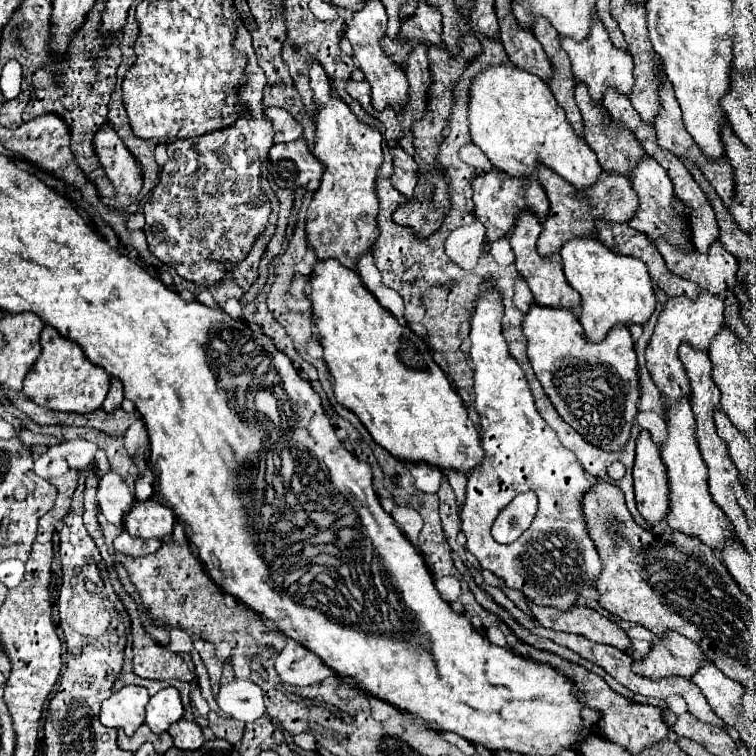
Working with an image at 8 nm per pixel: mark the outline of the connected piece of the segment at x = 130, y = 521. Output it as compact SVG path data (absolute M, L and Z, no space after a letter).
M148 499L148 501L138 501L130 513L126 513L124 529L132 537L142 537L142 539L164 539L172 535L174 529L174 513L166 505Z

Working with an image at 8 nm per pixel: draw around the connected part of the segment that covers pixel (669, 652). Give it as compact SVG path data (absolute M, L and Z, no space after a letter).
M672 631L672 633L666 633L666 637L660 639L658 643L654 643L648 657L634 663L632 671L646 679L664 679L664 677L674 677L674 675L692 679L692 675L702 667L702 661L706 661L706 655L702 653L702 649L698 645L694 645L694 641Z

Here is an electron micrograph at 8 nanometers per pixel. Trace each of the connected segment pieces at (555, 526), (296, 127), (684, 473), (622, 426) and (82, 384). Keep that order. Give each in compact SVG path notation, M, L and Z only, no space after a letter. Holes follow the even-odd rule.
M486 283L482 297L478 299L476 311L472 315L472 329L470 329L470 343L472 343L470 359L474 363L474 395L476 395L474 407L482 417L480 435L482 435L482 447L486 451L486 457L482 465L476 467L468 477L466 501L460 513L462 533L466 537L466 549L478 559L480 569L492 571L508 587L520 591L528 601L536 605L556 607L566 611L578 605L578 597L584 589L582 583L594 585L602 571L602 561L598 557L596 545L590 539L590 535L586 535L586 519L582 513L582 497L584 493L590 491L592 481L588 479L586 471L582 469L574 453L570 453L558 441L558 435L554 433L554 429L550 429L550 425L546 425L546 421L538 415L526 377L520 365L508 353L508 345L502 335L502 315L504 315L502 297L498 295L498 291L490 289L490 283ZM524 491L536 491L538 495L540 511L536 519L518 537L518 543L508 543L508 545L496 543L490 535L490 527L494 519L518 493L524 493Z
M264 107L264 115L272 121L274 127L274 143L290 143L302 137L302 125L280 107Z
M680 399L676 405L666 409L666 423L668 423L668 441L662 451L662 461L668 469L668 481L670 481L670 511L668 511L668 525L672 531L700 537L710 549L722 551L732 537L736 537L734 529L730 527L728 517L718 509L718 505L712 501L708 493L708 469L704 465L704 459L698 449L696 441L696 421L690 409L690 401Z
M532 305L524 315L528 359L558 415L590 445L606 451L624 449L638 413L638 361L626 327L616 327L602 343L592 343L568 309Z
M50 325L42 329L40 345L42 345L42 353L32 365L32 369L26 373L22 391L36 405L56 411L90 413L94 409L100 409L110 389L108 387L110 375L102 367L90 363L76 343L64 343L64 337Z

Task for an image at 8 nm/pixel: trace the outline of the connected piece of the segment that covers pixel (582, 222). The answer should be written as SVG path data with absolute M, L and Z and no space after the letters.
M538 167L538 183L542 185L550 201L550 213L544 219L542 233L538 237L538 253L542 257L558 255L562 245L572 237L596 235L596 225L594 225L596 219L604 219L612 223L628 223L630 217L634 217L634 211L638 209L638 197L630 181L622 175L614 175L608 171L602 171L600 179L592 187L584 191L576 191L562 177L556 177L556 173L550 171L548 167Z

